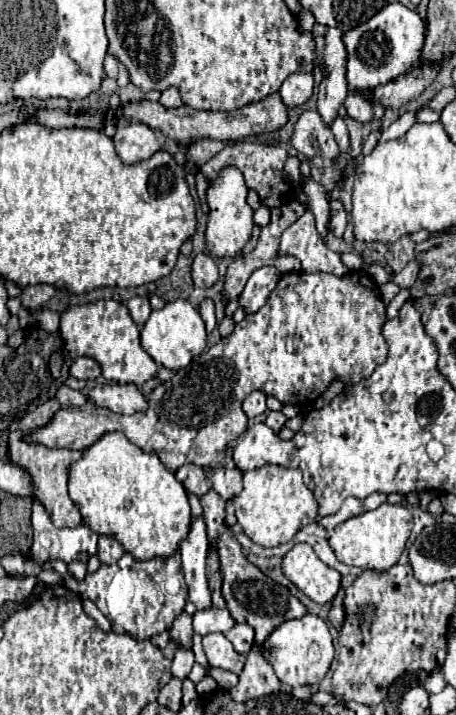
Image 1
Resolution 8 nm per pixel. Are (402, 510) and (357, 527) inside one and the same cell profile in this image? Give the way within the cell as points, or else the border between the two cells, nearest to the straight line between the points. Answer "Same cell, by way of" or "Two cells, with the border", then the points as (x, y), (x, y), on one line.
Same cell, by way of (387, 519), (383, 532)

